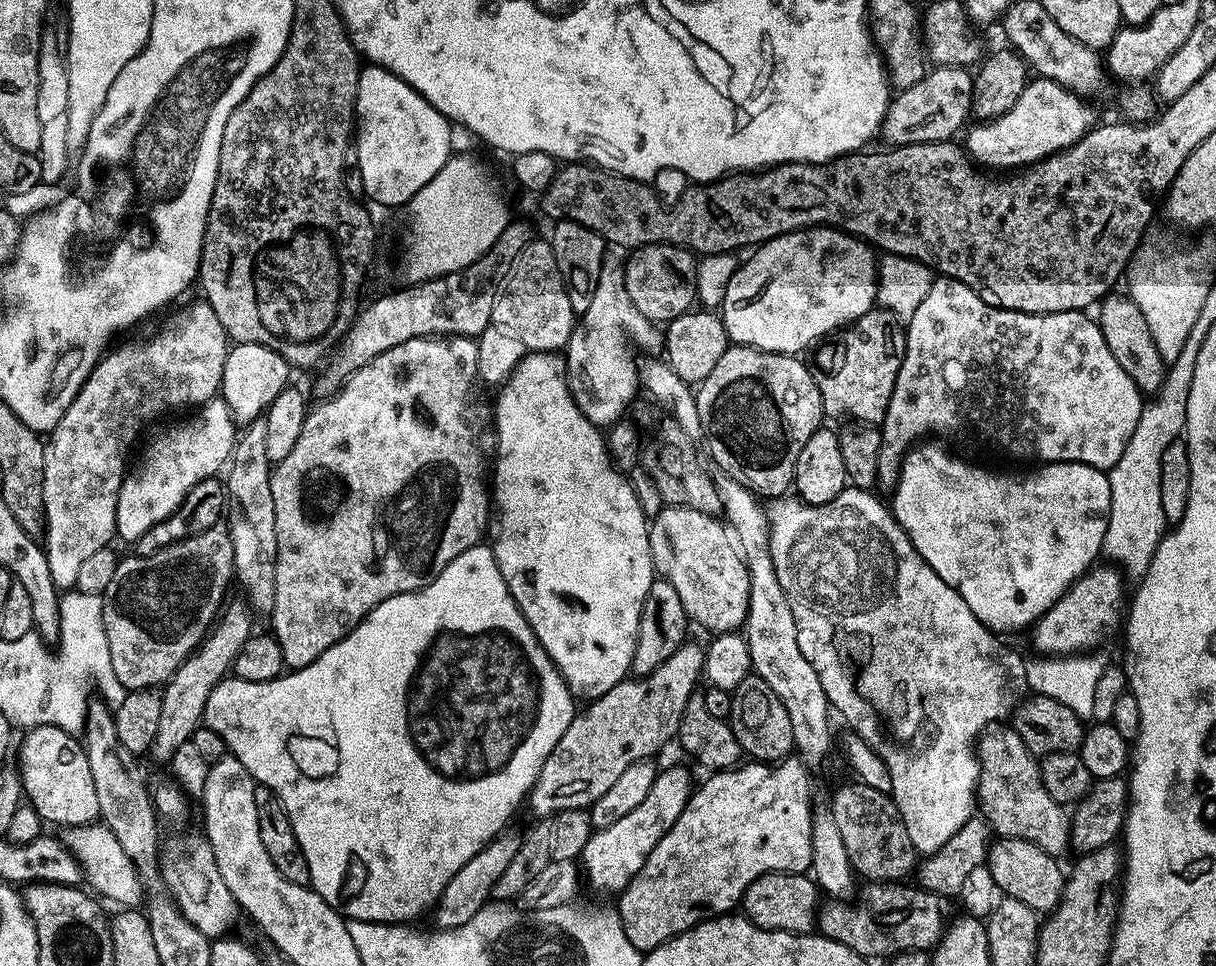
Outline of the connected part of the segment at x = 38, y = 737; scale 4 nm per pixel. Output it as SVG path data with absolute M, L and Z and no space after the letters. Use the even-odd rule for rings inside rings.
M38 726L37 728L29 728L23 733L23 736L24 741L22 741L21 744L19 741L18 744L18 752L20 748L20 760L22 763L24 763L24 765L20 763L18 768L20 780L23 784L23 795L26 797L27 803L32 806L37 814L39 814L40 819L42 819L44 822L47 822L49 825L50 823L60 824L59 826L63 826L64 828L77 828L83 824L97 823L97 821L101 819L98 806L98 797L97 791L94 788L94 780L91 777L90 762L88 761L87 754L85 752L85 745L81 743L81 741L77 739L75 735L73 735L73 733L62 730L58 726Z

